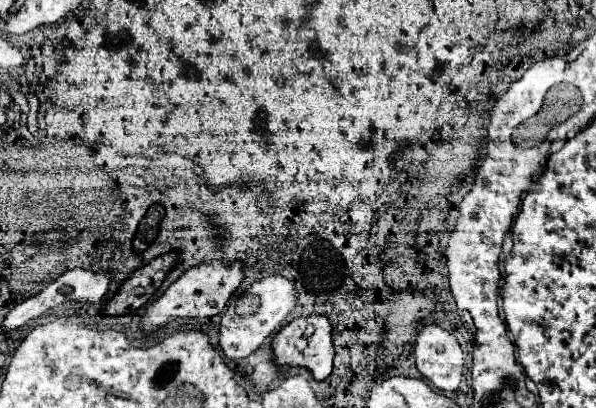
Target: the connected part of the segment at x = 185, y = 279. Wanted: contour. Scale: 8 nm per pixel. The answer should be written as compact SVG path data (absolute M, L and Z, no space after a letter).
M212 262L212 264L200 264L190 270L186 270L176 282L168 286L168 290L154 302L150 302L140 318L140 328L144 336L154 334L162 326L166 326L174 318L210 318L220 314L224 310L230 294L240 286L244 278L242 262L234 262L230 266L222 262Z

